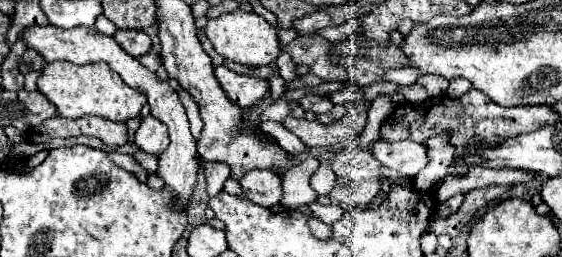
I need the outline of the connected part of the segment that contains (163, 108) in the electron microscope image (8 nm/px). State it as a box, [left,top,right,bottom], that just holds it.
[23,25,199,213]

